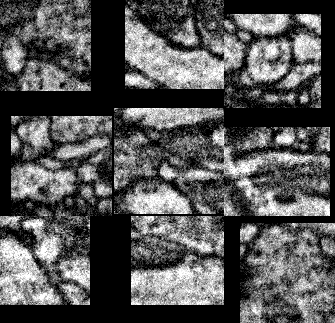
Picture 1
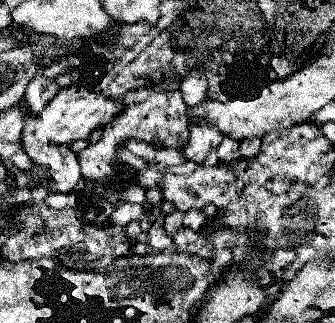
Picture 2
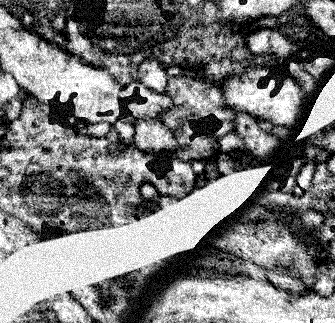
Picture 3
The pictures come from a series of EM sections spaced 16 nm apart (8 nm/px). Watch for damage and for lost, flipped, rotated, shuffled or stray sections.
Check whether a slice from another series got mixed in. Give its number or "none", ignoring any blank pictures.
none

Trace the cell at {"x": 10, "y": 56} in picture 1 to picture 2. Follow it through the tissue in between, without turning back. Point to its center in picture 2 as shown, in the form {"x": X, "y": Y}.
{"x": 193, "y": 87}

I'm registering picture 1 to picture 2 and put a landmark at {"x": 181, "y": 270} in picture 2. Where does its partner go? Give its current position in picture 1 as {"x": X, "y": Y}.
{"x": 265, "y": 167}

